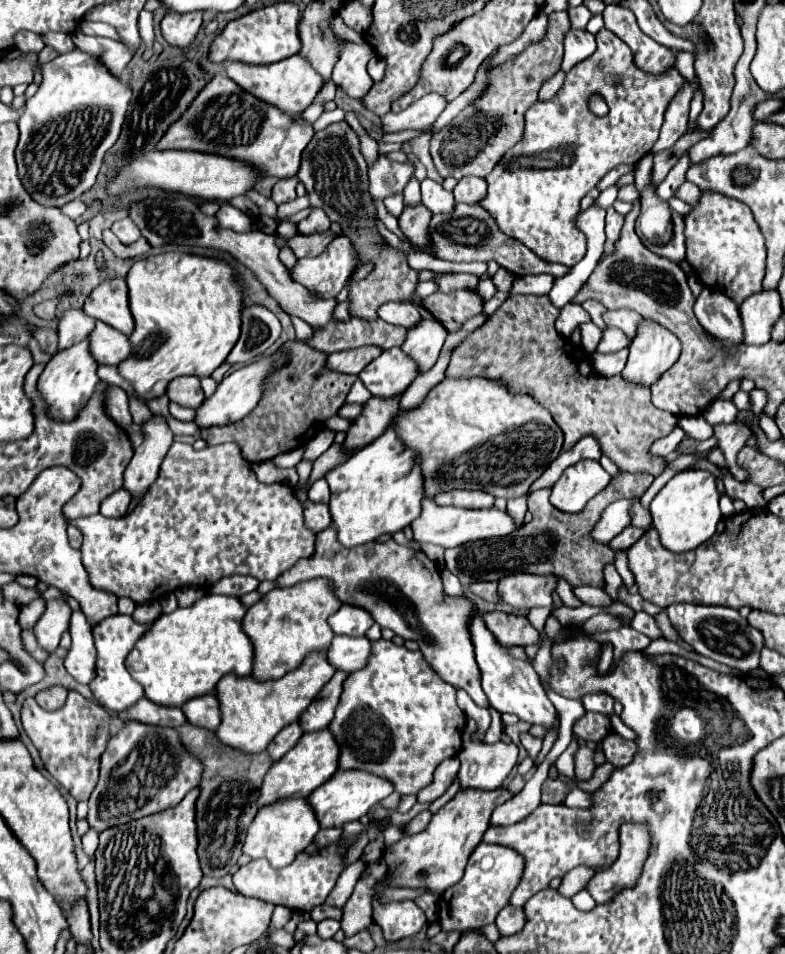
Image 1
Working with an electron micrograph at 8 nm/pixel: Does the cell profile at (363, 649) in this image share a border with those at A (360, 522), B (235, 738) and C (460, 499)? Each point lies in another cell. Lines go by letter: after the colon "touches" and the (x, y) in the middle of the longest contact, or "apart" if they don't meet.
A: apart
B: touches (330, 663)
C: apart

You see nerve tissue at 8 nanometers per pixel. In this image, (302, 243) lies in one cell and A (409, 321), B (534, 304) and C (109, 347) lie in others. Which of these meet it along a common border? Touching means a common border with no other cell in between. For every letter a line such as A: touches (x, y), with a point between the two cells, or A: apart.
A: apart
B: apart
C: apart

